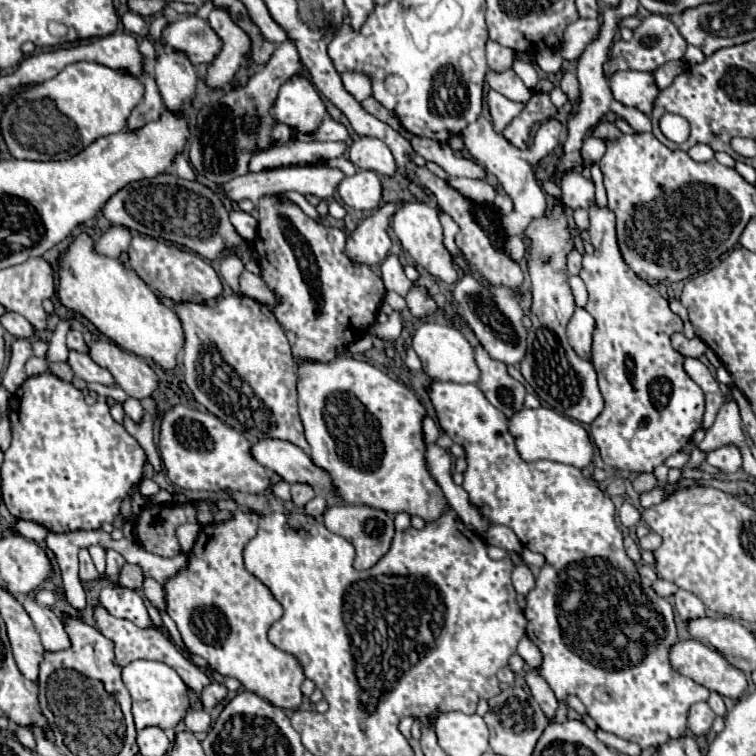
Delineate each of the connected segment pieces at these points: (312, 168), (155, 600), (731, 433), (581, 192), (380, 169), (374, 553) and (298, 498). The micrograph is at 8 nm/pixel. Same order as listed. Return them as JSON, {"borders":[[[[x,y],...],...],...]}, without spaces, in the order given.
{"borders":[[[[318,162],[318,164],[306,164],[306,166],[288,166],[288,168],[274,168],[274,170],[264,170],[264,172],[258,172],[258,174],[246,174],[246,176],[238,176],[238,178],[232,178],[230,182],[226,182],[224,186],[224,192],[226,196],[232,200],[232,202],[240,202],[244,198],[252,200],[254,204],[258,204],[258,200],[262,196],[268,196],[268,194],[280,194],[280,192],[286,192],[286,190],[296,190],[300,194],[314,194],[322,200],[330,198],[334,192],[336,192],[336,186],[340,184],[340,180],[344,178],[344,174],[338,170],[338,168],[328,168],[324,162]]],[[[146,578],[146,580],[144,580],[144,586],[142,586],[142,592],[144,592],[144,596],[150,600],[150,604],[152,604],[156,610],[164,610],[164,608],[166,608],[164,588],[162,588],[156,580]]],[[[724,404],[716,416],[714,426],[706,430],[706,436],[698,444],[698,448],[702,452],[710,452],[710,450],[716,450],[728,444],[738,448],[740,442],[744,444],[744,448],[748,448],[746,434],[742,430],[742,418],[738,412],[738,404]]],[[[580,168],[566,170],[560,176],[560,186],[564,204],[570,206],[572,210],[590,208],[594,204],[594,184],[582,176]]],[[[358,136],[350,146],[350,162],[360,170],[372,170],[380,176],[394,176],[396,162],[390,148],[378,140],[368,136]]],[[[350,504],[332,506],[324,512],[324,526],[330,532],[346,538],[356,548],[356,560],[354,560],[356,570],[372,568],[388,552],[394,536],[394,516],[370,506],[350,506]]],[[[300,482],[292,484],[290,492],[292,492],[292,502],[294,502],[296,506],[300,506],[300,508],[302,508],[308,500],[312,500],[312,498],[316,496],[316,492],[314,492],[314,488],[312,488],[310,484],[300,484]]]]}

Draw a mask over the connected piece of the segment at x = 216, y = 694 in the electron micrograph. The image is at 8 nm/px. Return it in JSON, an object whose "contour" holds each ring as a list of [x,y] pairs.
{"contour":[[[212,682],[212,684],[210,684],[210,686],[206,686],[206,688],[202,690],[202,694],[200,694],[202,706],[204,706],[206,710],[212,710],[218,702],[222,702],[222,700],[224,700],[226,692],[228,692],[228,690],[226,690],[226,686]]]}

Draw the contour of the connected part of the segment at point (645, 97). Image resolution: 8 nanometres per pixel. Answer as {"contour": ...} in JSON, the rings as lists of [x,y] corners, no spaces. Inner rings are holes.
{"contour":[[[616,72],[610,78],[610,90],[618,102],[624,106],[638,108],[646,116],[654,108],[654,100],[658,96],[658,86],[650,72]]]}

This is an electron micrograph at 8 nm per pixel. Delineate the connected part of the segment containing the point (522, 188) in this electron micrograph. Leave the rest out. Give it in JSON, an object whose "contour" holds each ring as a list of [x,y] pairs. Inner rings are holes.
{"contour":[[[478,118],[476,122],[468,124],[466,130],[460,132],[460,136],[464,138],[464,144],[466,144],[466,150],[476,158],[480,160],[486,170],[490,174],[494,174],[500,182],[500,186],[504,188],[504,192],[510,196],[514,208],[510,214],[504,214],[502,216],[502,230],[506,232],[506,236],[518,236],[522,238],[524,246],[526,246],[526,254],[528,254],[528,248],[530,248],[530,238],[526,236],[526,228],[532,220],[536,218],[544,218],[546,216],[546,194],[544,190],[540,188],[540,184],[536,182],[536,176],[534,176],[534,168],[540,164],[540,160],[552,152],[558,142],[560,142],[560,132],[562,132],[562,122],[558,122],[556,118],[552,120],[546,120],[542,126],[536,131],[533,137],[533,144],[525,150],[518,150],[516,146],[512,146],[502,134],[496,134],[492,130],[492,124],[490,120],[486,118]]]}

